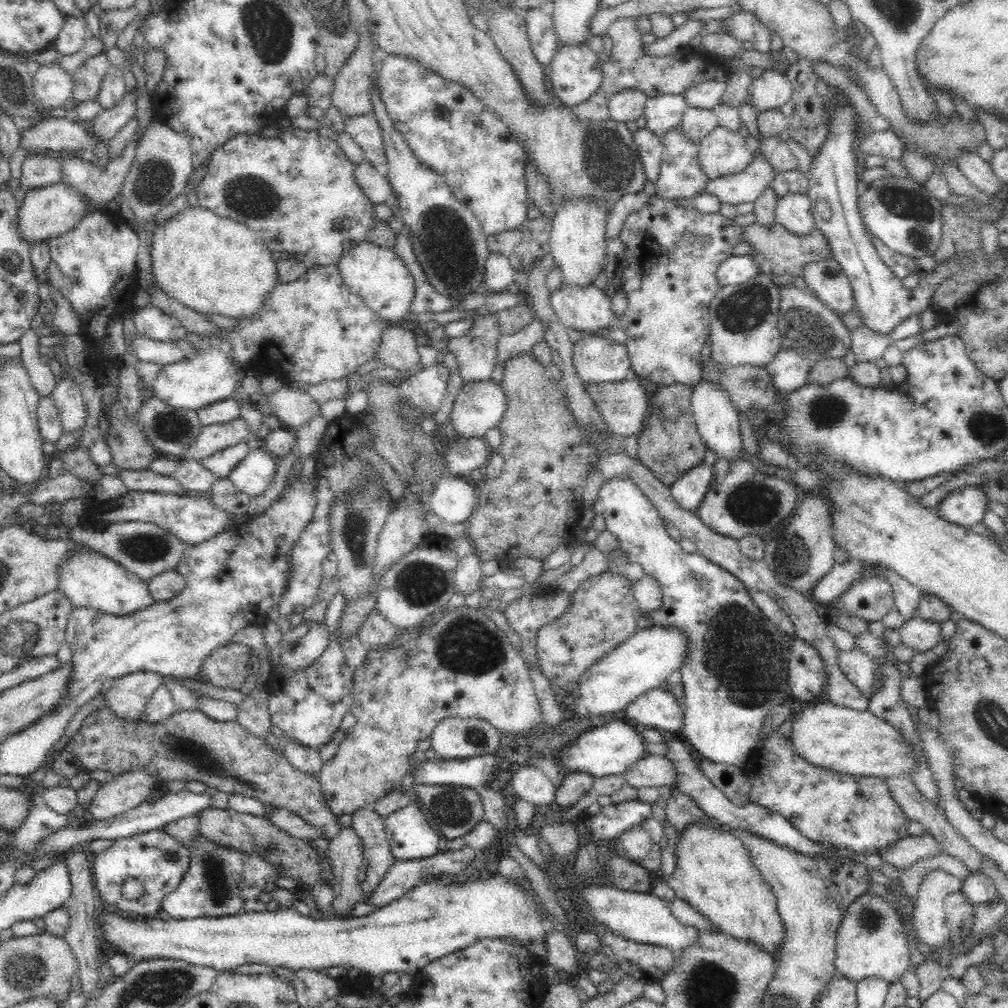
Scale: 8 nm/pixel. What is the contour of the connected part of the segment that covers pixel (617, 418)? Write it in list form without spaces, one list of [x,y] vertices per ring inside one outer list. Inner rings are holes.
[[[639,377],[588,384],[586,391],[592,397],[610,432],[624,438],[632,434],[638,435],[645,427],[648,396]]]

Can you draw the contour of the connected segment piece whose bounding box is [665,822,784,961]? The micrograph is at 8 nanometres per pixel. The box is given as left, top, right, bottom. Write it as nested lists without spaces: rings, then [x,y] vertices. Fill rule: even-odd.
[[[694,822],[684,828],[677,838],[675,855],[678,858],[674,873],[665,877],[675,896],[685,900],[702,916],[705,916],[720,933],[728,934],[736,940],[747,940],[771,954],[778,961],[784,944],[784,923],[777,909],[777,898],[772,887],[762,878],[752,857],[739,839],[738,834],[720,830],[705,822]]]

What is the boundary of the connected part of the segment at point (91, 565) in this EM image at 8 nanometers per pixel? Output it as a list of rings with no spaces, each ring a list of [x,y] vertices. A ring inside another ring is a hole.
[[[80,547],[59,562],[57,590],[77,608],[94,608],[109,616],[128,616],[140,612],[156,601],[148,593],[146,581],[128,572],[119,562],[108,558],[94,549]]]

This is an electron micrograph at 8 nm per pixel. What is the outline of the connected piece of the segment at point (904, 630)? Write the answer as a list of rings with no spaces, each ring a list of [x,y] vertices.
[[[914,616],[898,629],[902,639],[901,644],[912,651],[931,650],[941,642],[939,626],[937,623]]]

